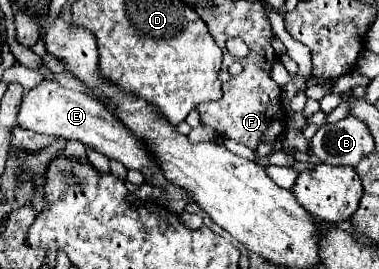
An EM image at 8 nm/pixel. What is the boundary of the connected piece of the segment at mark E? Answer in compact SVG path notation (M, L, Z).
M43 81L39 87L31 89L25 93L19 115L17 115L17 125L35 133L45 133L45 135L55 135L55 137L65 137L65 139L79 139L85 145L95 147L109 159L121 161L127 169L141 169L145 167L143 175L157 175L157 167L145 159L145 151L129 139L129 131L113 119L111 113L103 109L103 105L97 99L91 99L85 93L69 91L63 89L57 81Z

